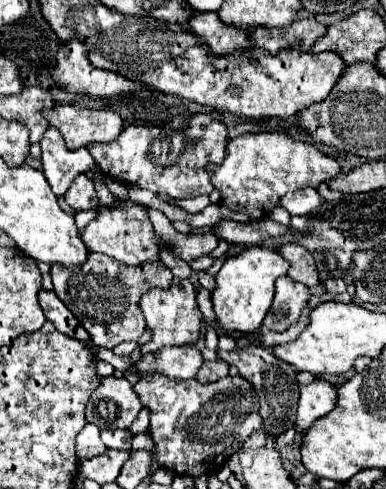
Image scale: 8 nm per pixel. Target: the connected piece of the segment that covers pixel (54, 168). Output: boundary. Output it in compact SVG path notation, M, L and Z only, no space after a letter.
M48 128L44 138L40 140L42 146L42 172L48 178L48 184L52 186L54 194L60 198L64 196L66 188L70 186L70 180L74 180L78 174L94 166L94 158L90 158L90 152L86 148L78 150L66 150L62 136L58 136L56 130Z

